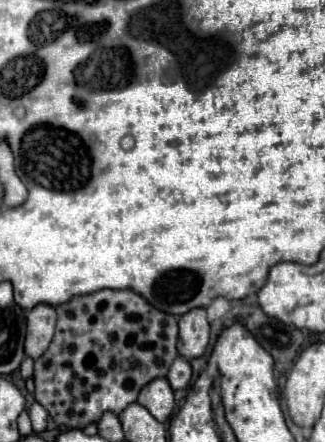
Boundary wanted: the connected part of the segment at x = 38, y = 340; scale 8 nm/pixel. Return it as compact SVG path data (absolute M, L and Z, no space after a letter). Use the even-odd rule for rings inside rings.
M37 305L39 309L27 311L27 339L25 339L25 353L31 359L39 359L47 345L51 343L57 313L51 305Z

